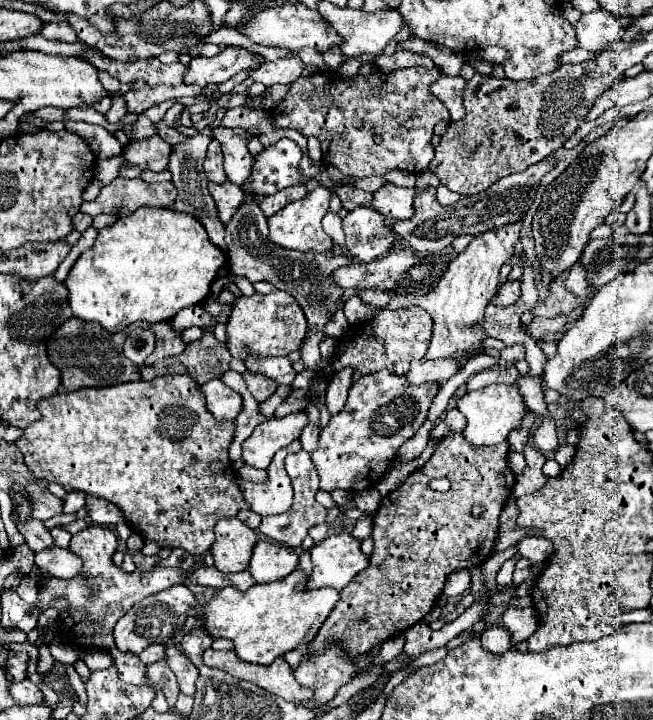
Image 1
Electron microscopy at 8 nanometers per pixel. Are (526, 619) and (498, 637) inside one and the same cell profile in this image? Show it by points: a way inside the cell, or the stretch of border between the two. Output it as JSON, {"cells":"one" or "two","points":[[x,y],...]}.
{"cells":"two","points":[[500,624],[503,625],[503,627],[506,628],[506,630],[508,630],[508,632],[510,633],[511,649]]}

